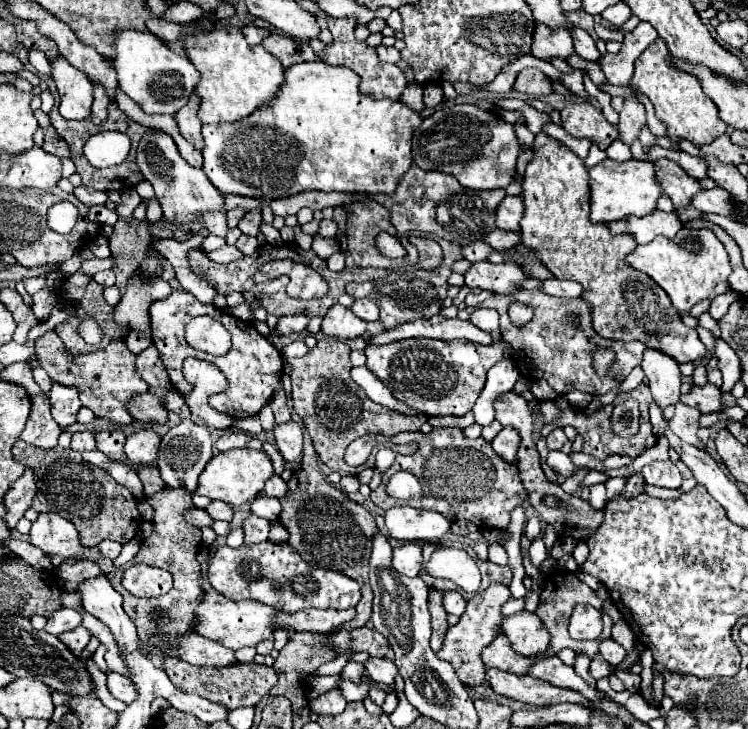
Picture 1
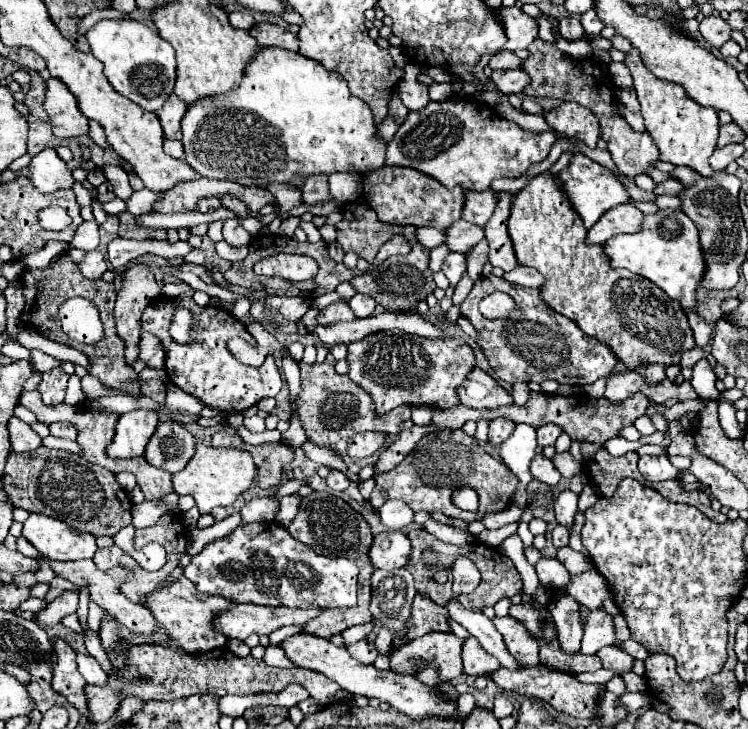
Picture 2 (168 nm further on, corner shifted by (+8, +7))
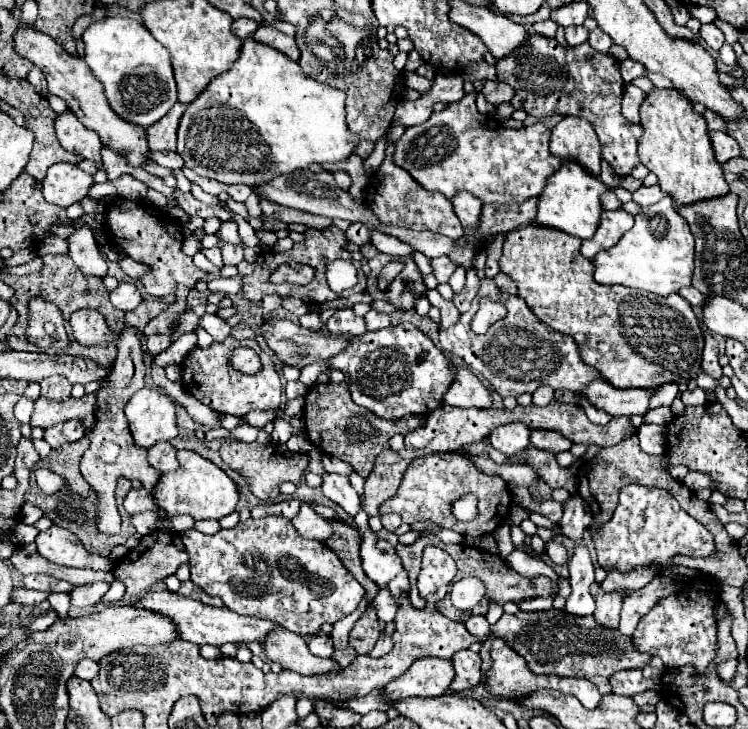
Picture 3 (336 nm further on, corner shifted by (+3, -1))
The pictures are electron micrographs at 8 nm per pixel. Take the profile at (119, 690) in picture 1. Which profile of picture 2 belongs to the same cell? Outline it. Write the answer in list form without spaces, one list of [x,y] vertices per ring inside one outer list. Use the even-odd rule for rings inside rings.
[[[77,654],[77,666],[83,678],[87,680],[87,684],[105,684],[107,682],[107,674],[103,672],[103,668],[99,666],[99,662],[93,656]]]

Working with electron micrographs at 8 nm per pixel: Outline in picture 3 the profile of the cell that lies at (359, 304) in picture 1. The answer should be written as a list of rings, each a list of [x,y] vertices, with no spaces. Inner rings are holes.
[[[370,310],[364,316],[364,320],[366,320],[368,330],[382,330],[382,328],[390,326],[390,316],[384,314],[384,312],[378,312],[378,310]]]

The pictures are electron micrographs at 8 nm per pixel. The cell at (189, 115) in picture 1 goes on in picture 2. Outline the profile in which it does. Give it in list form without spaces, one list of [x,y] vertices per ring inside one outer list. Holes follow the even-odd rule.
[[[171,94],[165,102],[165,106],[157,112],[161,124],[163,124],[163,132],[165,132],[165,138],[175,138],[175,140],[181,140],[181,134],[179,134],[179,126],[181,126],[181,120],[183,120],[183,114],[187,112],[187,104],[181,102],[179,98],[175,98],[175,94]]]

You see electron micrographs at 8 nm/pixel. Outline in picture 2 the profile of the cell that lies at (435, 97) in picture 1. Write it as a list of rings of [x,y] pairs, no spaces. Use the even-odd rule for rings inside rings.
[[[408,62],[405,66],[405,76],[401,78],[401,84],[399,84],[401,100],[409,110],[421,110],[429,104],[429,86],[417,80],[415,69],[420,69],[420,66]]]

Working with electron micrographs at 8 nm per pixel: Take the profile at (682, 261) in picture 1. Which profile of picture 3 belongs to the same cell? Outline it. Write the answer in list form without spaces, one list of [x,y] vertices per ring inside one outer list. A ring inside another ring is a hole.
[[[666,196],[664,200],[634,214],[632,230],[628,230],[610,250],[596,254],[592,264],[594,280],[600,284],[622,284],[658,296],[668,296],[678,292],[682,286],[690,286],[694,270],[694,238],[684,218],[674,210],[672,198]]]

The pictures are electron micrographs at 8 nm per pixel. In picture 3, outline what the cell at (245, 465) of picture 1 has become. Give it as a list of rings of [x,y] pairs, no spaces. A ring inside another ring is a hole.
[[[178,450],[178,458],[180,458],[180,470],[172,474],[162,474],[158,486],[154,486],[152,490],[156,506],[164,510],[166,516],[188,514],[194,520],[206,520],[206,518],[220,520],[230,512],[234,512],[234,506],[240,496],[238,488],[216,464],[190,450]]]

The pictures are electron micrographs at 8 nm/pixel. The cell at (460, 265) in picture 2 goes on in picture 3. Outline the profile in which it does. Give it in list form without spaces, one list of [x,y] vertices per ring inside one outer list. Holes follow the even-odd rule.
[[[440,256],[440,258],[432,258],[430,260],[430,266],[432,266],[432,272],[436,276],[438,282],[448,282],[448,278],[452,276],[452,272],[456,270],[456,266],[450,262],[450,258],[446,256]]]

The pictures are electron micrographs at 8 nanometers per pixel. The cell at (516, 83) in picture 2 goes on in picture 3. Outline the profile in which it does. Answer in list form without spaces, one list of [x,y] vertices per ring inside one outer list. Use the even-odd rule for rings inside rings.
[[[484,80],[484,86],[482,86],[482,94],[484,98],[494,104],[494,106],[500,106],[504,102],[510,102],[510,98],[514,96],[514,90],[504,84],[504,82],[498,82],[498,80]]]

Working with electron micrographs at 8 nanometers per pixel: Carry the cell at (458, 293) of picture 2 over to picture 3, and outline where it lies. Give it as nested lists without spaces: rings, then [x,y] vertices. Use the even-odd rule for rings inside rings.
[[[460,192],[450,202],[452,202],[452,208],[456,210],[456,216],[460,218],[460,224],[464,228],[478,224],[478,220],[480,220],[480,208],[482,208],[482,202],[478,198],[474,198],[468,192]]]

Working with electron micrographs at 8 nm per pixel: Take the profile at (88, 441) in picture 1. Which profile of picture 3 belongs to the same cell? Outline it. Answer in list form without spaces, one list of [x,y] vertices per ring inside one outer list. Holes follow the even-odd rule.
[[[76,420],[72,422],[62,422],[62,424],[56,424],[52,428],[46,428],[44,430],[44,440],[52,446],[52,448],[60,448],[62,444],[68,444],[68,442],[76,442],[84,436],[84,426]]]

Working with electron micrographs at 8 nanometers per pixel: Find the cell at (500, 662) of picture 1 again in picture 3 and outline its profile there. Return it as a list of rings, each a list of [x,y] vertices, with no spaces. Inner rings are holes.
[[[460,650],[452,656],[452,666],[454,666],[454,680],[450,690],[452,692],[462,692],[462,690],[470,690],[474,686],[480,684],[482,680],[482,672],[480,672],[480,656],[474,654],[472,650]]]

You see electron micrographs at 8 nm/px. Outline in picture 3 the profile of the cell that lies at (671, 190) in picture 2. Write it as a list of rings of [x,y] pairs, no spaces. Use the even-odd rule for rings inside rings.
[[[654,184],[654,186],[650,186],[650,188],[648,188],[648,186],[640,186],[636,192],[632,192],[632,200],[634,200],[638,206],[642,206],[642,208],[646,208],[646,206],[662,200],[664,196],[666,196],[666,194],[660,190],[658,184]]]

